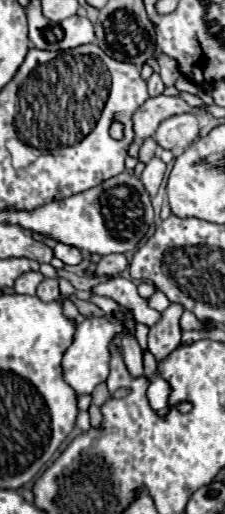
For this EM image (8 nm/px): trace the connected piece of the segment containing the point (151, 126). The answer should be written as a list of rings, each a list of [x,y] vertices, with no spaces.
[[[159,95],[153,99],[147,99],[135,113],[133,113],[133,131],[137,139],[147,139],[151,137],[159,123],[169,119],[171,115],[179,115],[179,113],[201,113],[199,109],[189,107],[183,99],[179,97],[167,97],[167,95]]]

